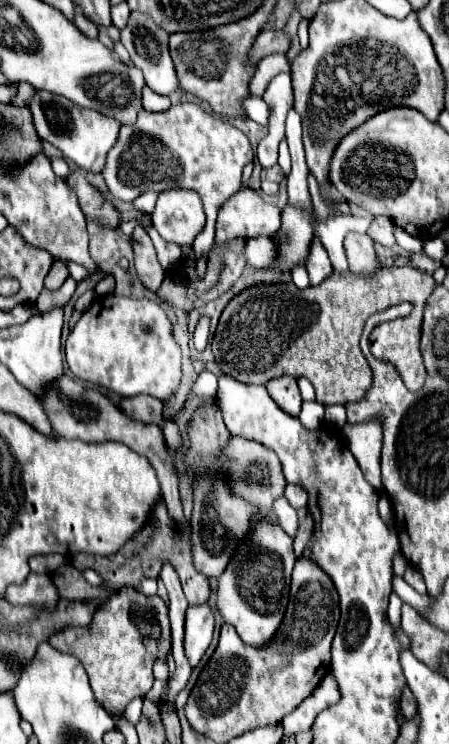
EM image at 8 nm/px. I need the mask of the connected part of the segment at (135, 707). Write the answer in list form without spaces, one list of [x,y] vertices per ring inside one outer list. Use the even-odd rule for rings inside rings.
[[[135,698],[135,700],[131,700],[129,704],[127,704],[127,708],[123,710],[123,718],[127,720],[127,722],[131,722],[133,726],[139,722],[139,718],[141,718],[141,704],[143,704],[143,700],[141,698]]]

